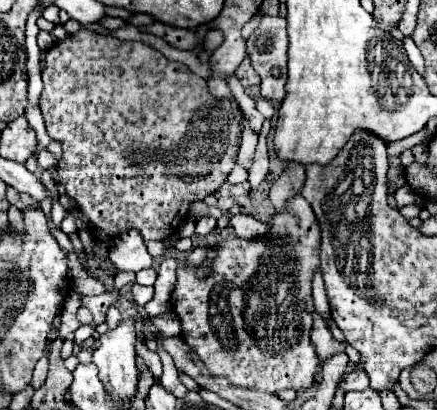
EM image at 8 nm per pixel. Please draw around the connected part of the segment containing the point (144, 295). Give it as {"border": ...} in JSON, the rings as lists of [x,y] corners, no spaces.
{"border":[[[132,284],[132,296],[134,296],[134,302],[136,302],[138,306],[146,306],[146,302],[150,302],[152,296],[154,296],[154,288],[152,288],[152,286]]]}

